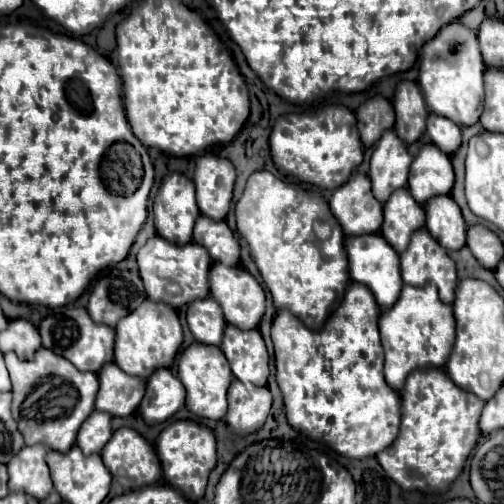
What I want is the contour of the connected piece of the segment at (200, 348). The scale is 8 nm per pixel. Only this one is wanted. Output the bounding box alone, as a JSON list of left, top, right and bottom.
[178,343,232,421]

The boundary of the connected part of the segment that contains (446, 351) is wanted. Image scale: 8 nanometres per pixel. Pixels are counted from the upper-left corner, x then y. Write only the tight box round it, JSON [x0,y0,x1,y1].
[380,285,454,391]

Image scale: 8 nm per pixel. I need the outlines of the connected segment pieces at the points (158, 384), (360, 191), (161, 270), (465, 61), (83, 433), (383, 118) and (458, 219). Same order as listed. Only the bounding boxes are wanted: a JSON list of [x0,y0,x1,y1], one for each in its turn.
[[140,369,184,425],[330,173,382,235],[138,235,212,307],[418,21,486,125],[76,411,112,453],[356,95,394,147],[426,195,466,251]]

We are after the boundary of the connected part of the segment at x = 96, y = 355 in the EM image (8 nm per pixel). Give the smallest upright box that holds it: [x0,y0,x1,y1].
[38,307,116,373]

